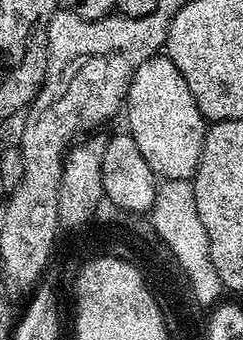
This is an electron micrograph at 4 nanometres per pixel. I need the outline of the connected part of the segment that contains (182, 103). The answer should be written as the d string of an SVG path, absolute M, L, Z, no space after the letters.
M156 56L145 60L129 84L125 103L126 129L137 140L137 152L145 156L145 164L160 179L191 180L201 160L201 148L208 123L185 84L185 76L177 72L170 58Z

